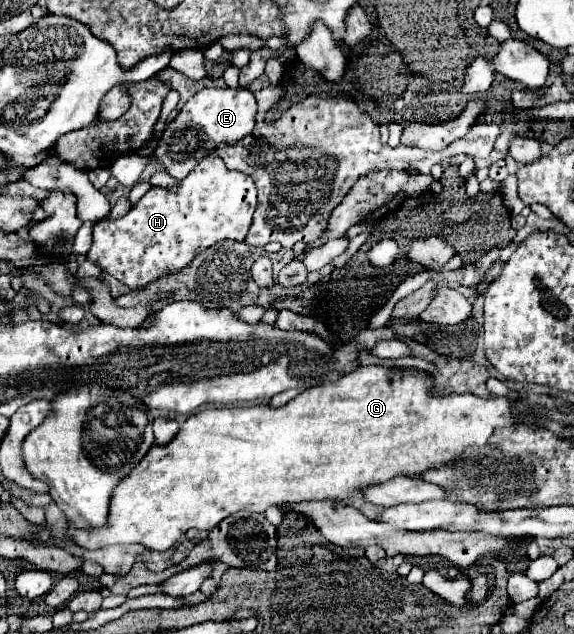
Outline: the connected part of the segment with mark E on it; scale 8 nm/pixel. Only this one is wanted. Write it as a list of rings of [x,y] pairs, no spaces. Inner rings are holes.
[[[246,88],[200,90],[196,96],[192,96],[186,102],[184,110],[176,116],[176,120],[172,124],[168,124],[168,128],[160,136],[154,156],[160,160],[160,164],[166,168],[166,172],[172,178],[182,180],[182,176],[186,176],[186,172],[190,172],[190,168],[198,162],[198,158],[212,154],[220,142],[234,144],[240,138],[244,138],[246,134],[250,134],[256,124],[254,116],[256,116],[256,98]],[[190,128],[196,128],[196,130],[190,130]]]

